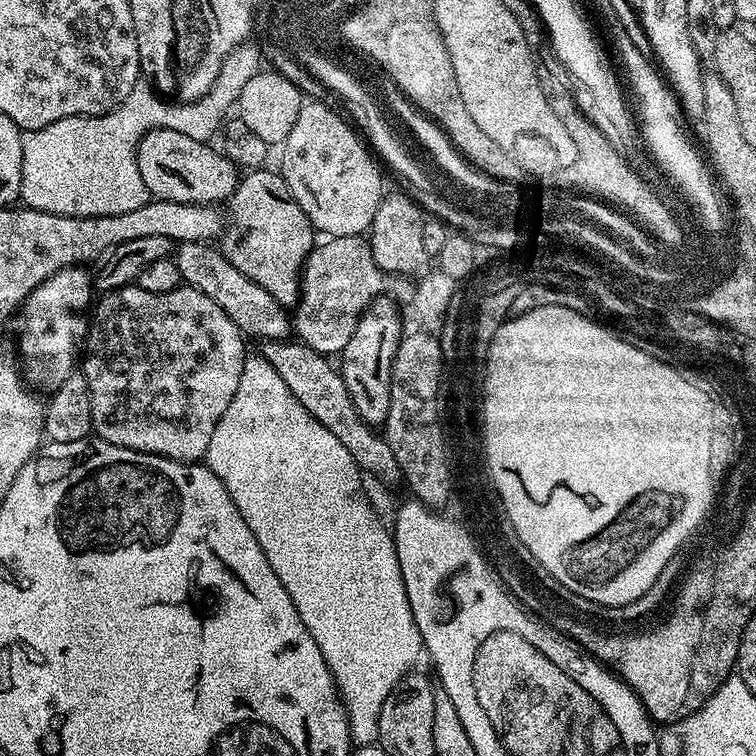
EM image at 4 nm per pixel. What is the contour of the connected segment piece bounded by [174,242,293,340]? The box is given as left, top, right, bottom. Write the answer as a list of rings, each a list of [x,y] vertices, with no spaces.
[[[208,242],[177,243],[174,248],[174,259],[180,271],[181,281],[187,287],[202,290],[206,298],[214,298],[222,310],[238,326],[245,337],[260,336],[264,340],[283,340],[293,331],[293,321],[285,305],[279,304],[269,292],[262,290],[258,282],[246,278],[238,266],[227,260],[219,247]]]

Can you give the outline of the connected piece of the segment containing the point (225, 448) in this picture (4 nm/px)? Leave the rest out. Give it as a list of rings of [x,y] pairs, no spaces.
[[[248,354],[244,358],[244,369],[242,378],[238,382],[238,390],[234,390],[234,398],[230,406],[226,406],[226,414],[218,418],[218,426],[214,426],[214,435],[210,437],[210,446],[206,463],[210,471],[218,474],[222,486],[234,498],[234,506],[238,506],[238,514],[246,518],[246,526],[254,530],[254,538],[258,538],[258,546],[262,546],[262,554],[266,554],[266,562],[274,569],[274,574],[278,574],[278,582],[286,586],[286,594],[290,594],[290,602],[294,602],[294,610],[298,610],[298,618],[310,630],[310,638],[318,642],[318,650],[322,650],[322,658],[330,670],[332,679],[336,682],[336,690],[340,694],[340,699],[344,702],[344,709],[348,715],[348,729],[352,735],[353,745],[372,746],[379,741],[378,734],[378,714],[382,714],[382,702],[394,690],[394,686],[403,676],[417,667],[416,664],[422,660],[422,645],[420,643],[420,631],[414,622],[414,614],[410,610],[410,598],[406,594],[406,586],[402,582],[402,570],[398,566],[398,556],[396,554],[396,544],[392,540],[389,525],[384,525],[380,521],[378,513],[372,509],[372,504],[368,501],[368,492],[364,489],[365,477],[362,475],[359,466],[350,458],[350,450],[322,426],[309,414],[304,407],[290,394],[286,382],[278,378],[278,370],[270,366],[259,354]]]

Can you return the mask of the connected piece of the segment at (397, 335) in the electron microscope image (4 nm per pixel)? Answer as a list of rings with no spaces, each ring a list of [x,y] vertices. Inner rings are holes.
[[[391,299],[375,300],[362,314],[358,326],[354,326],[350,340],[338,356],[340,377],[346,382],[346,390],[350,390],[354,410],[358,410],[361,418],[373,426],[382,426],[390,414],[390,386],[394,358],[404,336],[401,313],[401,309]]]

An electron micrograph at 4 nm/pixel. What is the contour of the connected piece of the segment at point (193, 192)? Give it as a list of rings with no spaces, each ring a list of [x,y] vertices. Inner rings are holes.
[[[155,128],[150,130],[136,148],[136,161],[138,174],[142,178],[145,189],[155,199],[169,200],[170,202],[186,202],[187,204],[215,204],[227,201],[228,197],[236,190],[238,183],[238,169],[223,151],[212,149],[211,143],[195,140],[186,134],[178,134],[178,130]]]

